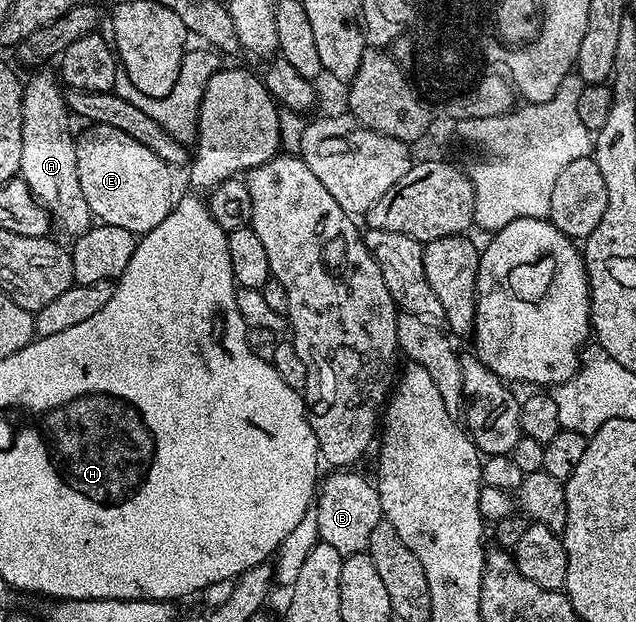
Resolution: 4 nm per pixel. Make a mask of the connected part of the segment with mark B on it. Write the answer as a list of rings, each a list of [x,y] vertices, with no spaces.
[[[340,468],[332,472],[325,482],[323,479],[319,483],[314,498],[319,541],[330,544],[330,548],[338,548],[338,552],[345,556],[365,553],[370,544],[370,532],[374,532],[382,520],[380,497],[375,485],[356,472],[352,468]]]

